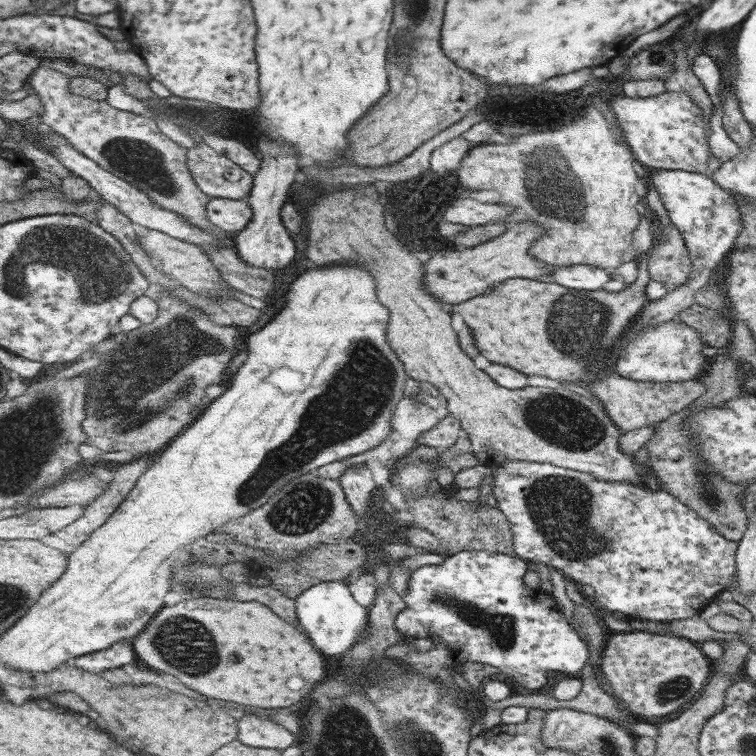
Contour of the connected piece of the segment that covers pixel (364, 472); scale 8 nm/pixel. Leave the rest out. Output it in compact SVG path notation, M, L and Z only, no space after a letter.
M363 465L349 468L339 478L349 505L353 507L353 512L357 512L359 517L367 514L369 505L372 505L371 491L375 484L371 478L371 473Z

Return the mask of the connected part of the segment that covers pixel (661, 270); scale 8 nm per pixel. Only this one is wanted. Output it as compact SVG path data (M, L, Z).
M663 225L661 230L662 240L647 253L648 277L663 282L667 293L689 284L693 263L688 248L685 248L685 240L674 225Z

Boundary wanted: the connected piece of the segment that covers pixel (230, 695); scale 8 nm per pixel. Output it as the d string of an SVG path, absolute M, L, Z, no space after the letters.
M199 597L181 601L175 605L163 607L157 612L154 619L144 629L144 632L133 641L136 650L137 659L143 667L160 670L164 673L173 674L177 679L181 678L187 686L191 686L193 690L209 696L209 698L217 698L217 700L229 700L229 702L239 702L239 704L247 704L247 706L259 706L259 708L285 708L291 706L295 702L299 702L321 678L323 678L323 658L321 654L311 646L309 638L299 632L297 628L293 628L291 624L283 622L281 618L277 618L267 606L263 606L261 602L235 602L235 600L227 600L225 598L214 599L209 597Z

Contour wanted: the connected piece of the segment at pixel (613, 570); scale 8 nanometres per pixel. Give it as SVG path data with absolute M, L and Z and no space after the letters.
M503 461L491 467L493 480L493 494L497 501L497 510L505 515L511 532L511 546L517 557L536 562L543 562L547 568L556 569L568 580L577 581L581 585L591 586L596 604L612 612L620 612L629 618L656 620L659 623L683 620L697 615L700 610L712 601L720 591L725 591L732 584L732 576L736 572L737 543L723 538L707 521L695 514L692 509L685 508L673 496L669 496L663 489L645 490L633 483L617 481L595 480L593 476L583 472L576 472L557 465L547 463L533 463L528 461Z

